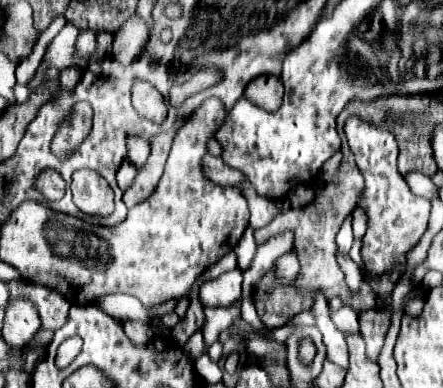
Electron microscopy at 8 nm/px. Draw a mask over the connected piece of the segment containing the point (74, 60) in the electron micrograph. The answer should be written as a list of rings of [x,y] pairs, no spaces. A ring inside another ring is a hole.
[[[65,24],[65,28],[53,38],[53,42],[46,51],[36,75],[29,82],[29,86],[35,87],[40,84],[47,66],[57,66],[59,70],[75,66],[75,68],[83,70],[89,64],[89,58],[77,58],[77,48],[75,48],[77,34],[79,34],[79,30],[73,24]]]

